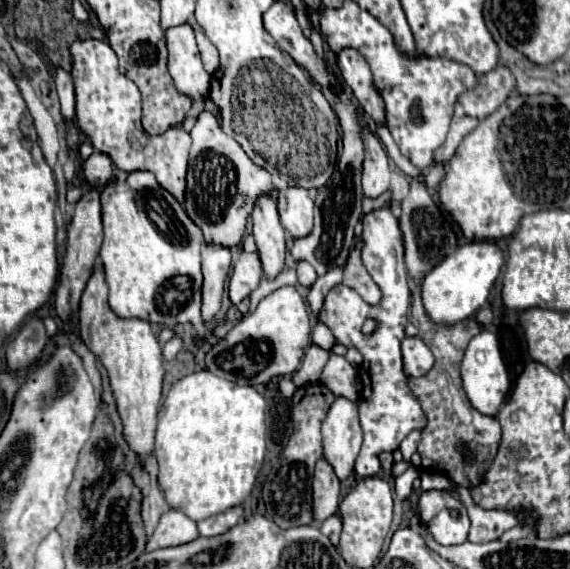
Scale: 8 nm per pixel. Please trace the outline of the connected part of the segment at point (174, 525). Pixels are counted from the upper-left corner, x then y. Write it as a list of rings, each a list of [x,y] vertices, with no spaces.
[[[169,510],[167,514],[161,516],[159,526],[155,528],[153,536],[147,542],[147,550],[157,550],[157,548],[167,548],[167,546],[181,546],[199,536],[197,524],[189,520],[183,512],[179,510]]]

